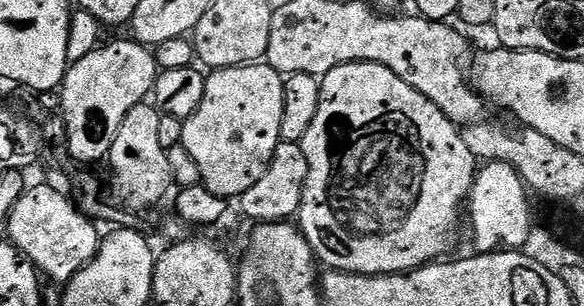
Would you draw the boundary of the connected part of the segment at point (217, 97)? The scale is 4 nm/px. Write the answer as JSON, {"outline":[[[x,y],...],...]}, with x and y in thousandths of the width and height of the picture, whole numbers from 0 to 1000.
{"outline":[[[457,206],[411,212],[394,225],[366,225],[351,255],[346,333],[327,379],[318,382],[310,471],[327,493],[334,533],[341,533],[346,595],[368,637],[387,650],[411,650],[443,585],[471,507],[471,480],[483,461],[485,284],[488,252],[473,239]]]}

